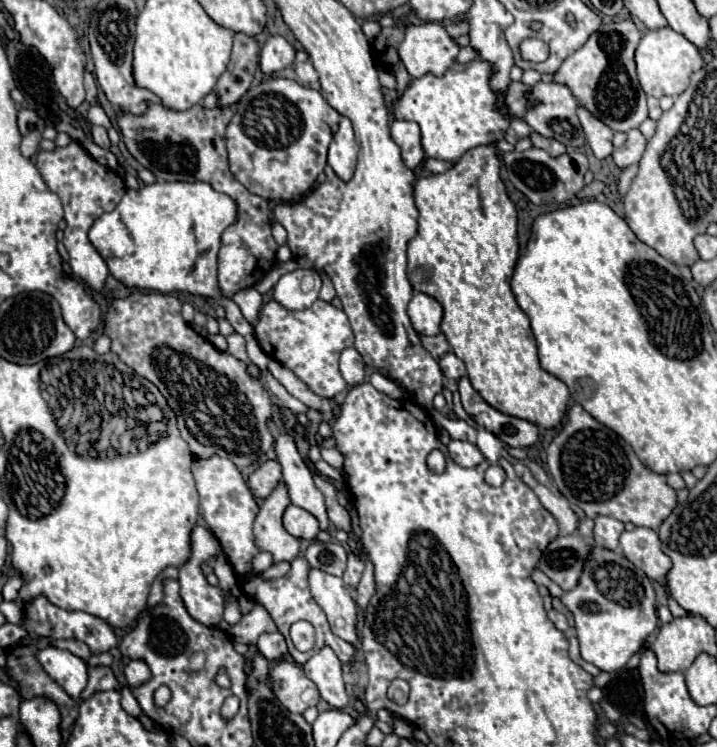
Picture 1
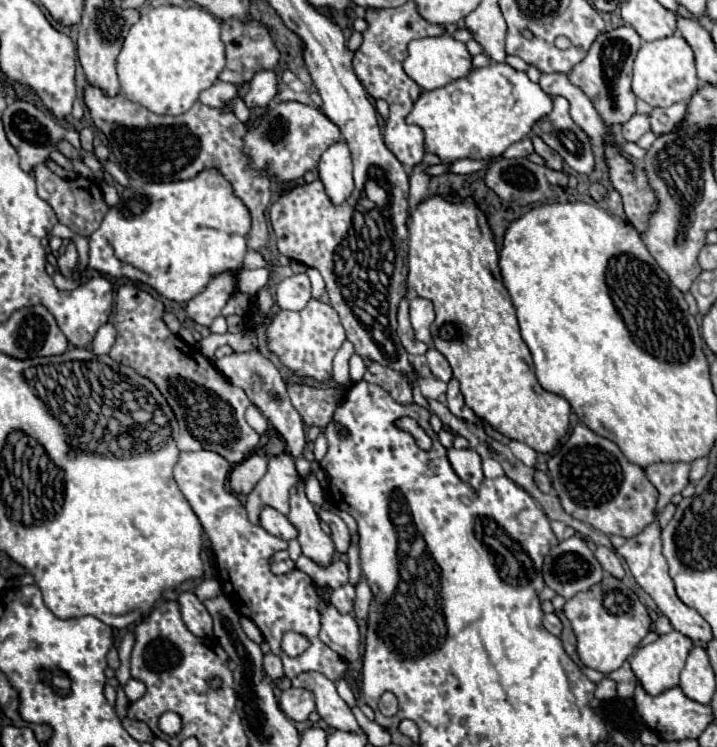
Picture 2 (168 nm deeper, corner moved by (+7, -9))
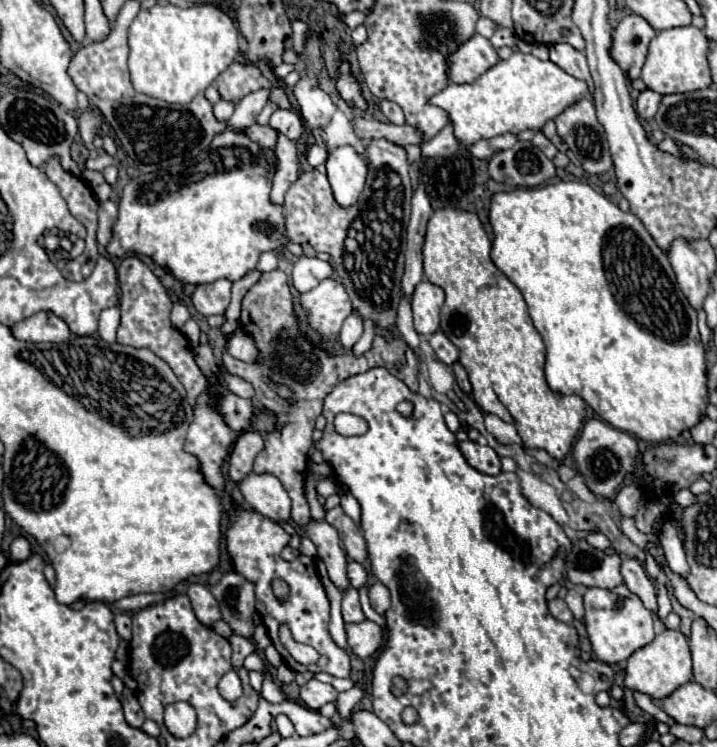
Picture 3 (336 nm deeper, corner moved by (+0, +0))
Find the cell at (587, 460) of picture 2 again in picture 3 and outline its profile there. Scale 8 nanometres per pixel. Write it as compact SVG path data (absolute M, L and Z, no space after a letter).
M589 419L581 431L581 437L573 445L573 459L577 463L579 473L585 477L589 489L607 499L615 499L617 489L623 485L623 479L627 473L635 473L637 461L639 461L639 447L633 437L627 433L613 429L597 419Z

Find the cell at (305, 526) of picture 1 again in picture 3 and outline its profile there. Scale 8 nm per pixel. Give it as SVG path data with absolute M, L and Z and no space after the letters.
M251 471L239 481L239 489L253 511L275 523L289 521L291 499L275 475Z

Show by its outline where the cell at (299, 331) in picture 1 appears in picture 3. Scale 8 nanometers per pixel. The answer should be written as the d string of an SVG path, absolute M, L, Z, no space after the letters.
M325 279L315 289L303 293L301 305L307 309L313 329L329 341L339 337L341 323L353 311L351 299L337 279Z

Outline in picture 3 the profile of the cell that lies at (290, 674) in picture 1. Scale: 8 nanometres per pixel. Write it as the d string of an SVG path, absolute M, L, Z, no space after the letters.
M311 679L307 685L301 687L301 699L305 701L305 705L313 711L321 709L325 703L329 701L337 701L337 691L335 687L321 683L317 679Z

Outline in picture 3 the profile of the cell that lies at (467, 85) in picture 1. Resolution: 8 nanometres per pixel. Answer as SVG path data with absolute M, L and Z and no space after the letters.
M517 51L507 61L499 61L495 67L483 73L475 83L465 83L465 85L451 83L447 89L433 95L431 103L449 113L449 119L455 127L455 135L459 137L459 141L471 145L479 139L491 139L503 133L521 133L523 129L541 129L549 119L555 119L567 107L581 101L587 93L589 93L589 87L585 81L565 73L553 61L539 61L533 55L523 55Z

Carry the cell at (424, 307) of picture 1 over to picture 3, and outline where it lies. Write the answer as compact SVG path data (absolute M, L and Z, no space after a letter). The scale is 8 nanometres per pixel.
M429 281L417 283L413 291L413 323L421 335L433 335L439 329L439 311L445 301L445 293L439 285Z

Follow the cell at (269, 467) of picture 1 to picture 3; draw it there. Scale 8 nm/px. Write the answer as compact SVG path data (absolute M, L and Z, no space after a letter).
M243 431L229 457L229 475L233 481L241 481L253 469L255 455L263 449L263 437L257 431Z

